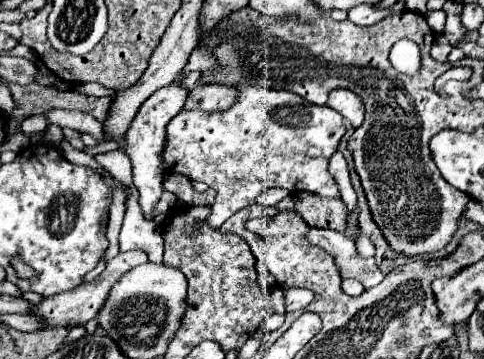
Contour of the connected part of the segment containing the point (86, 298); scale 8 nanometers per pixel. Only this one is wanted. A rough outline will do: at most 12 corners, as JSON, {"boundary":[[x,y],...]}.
{"boundary":[[144,251],[118,253],[74,291],[32,305],[46,327],[78,327],[94,319],[112,285],[146,263]]}

